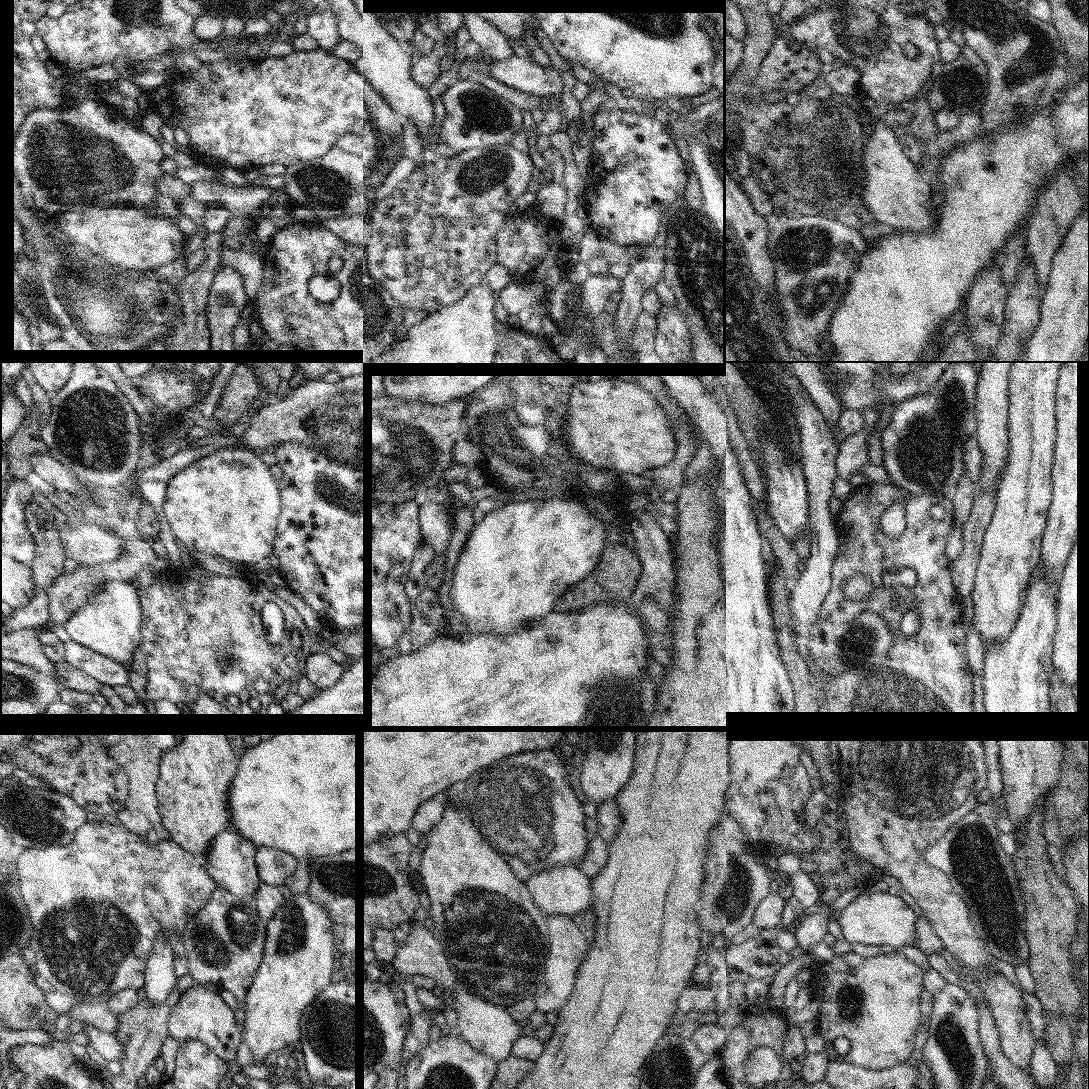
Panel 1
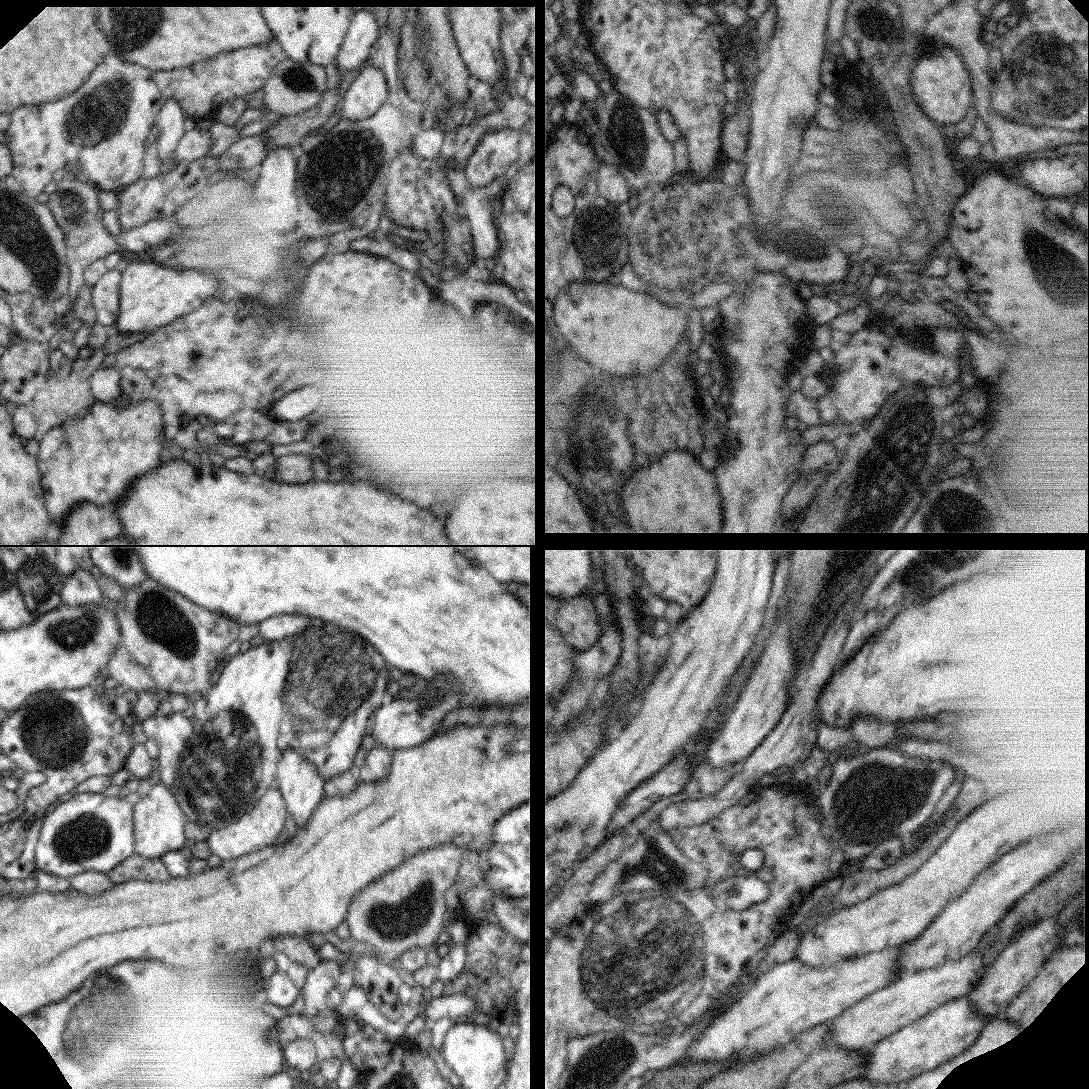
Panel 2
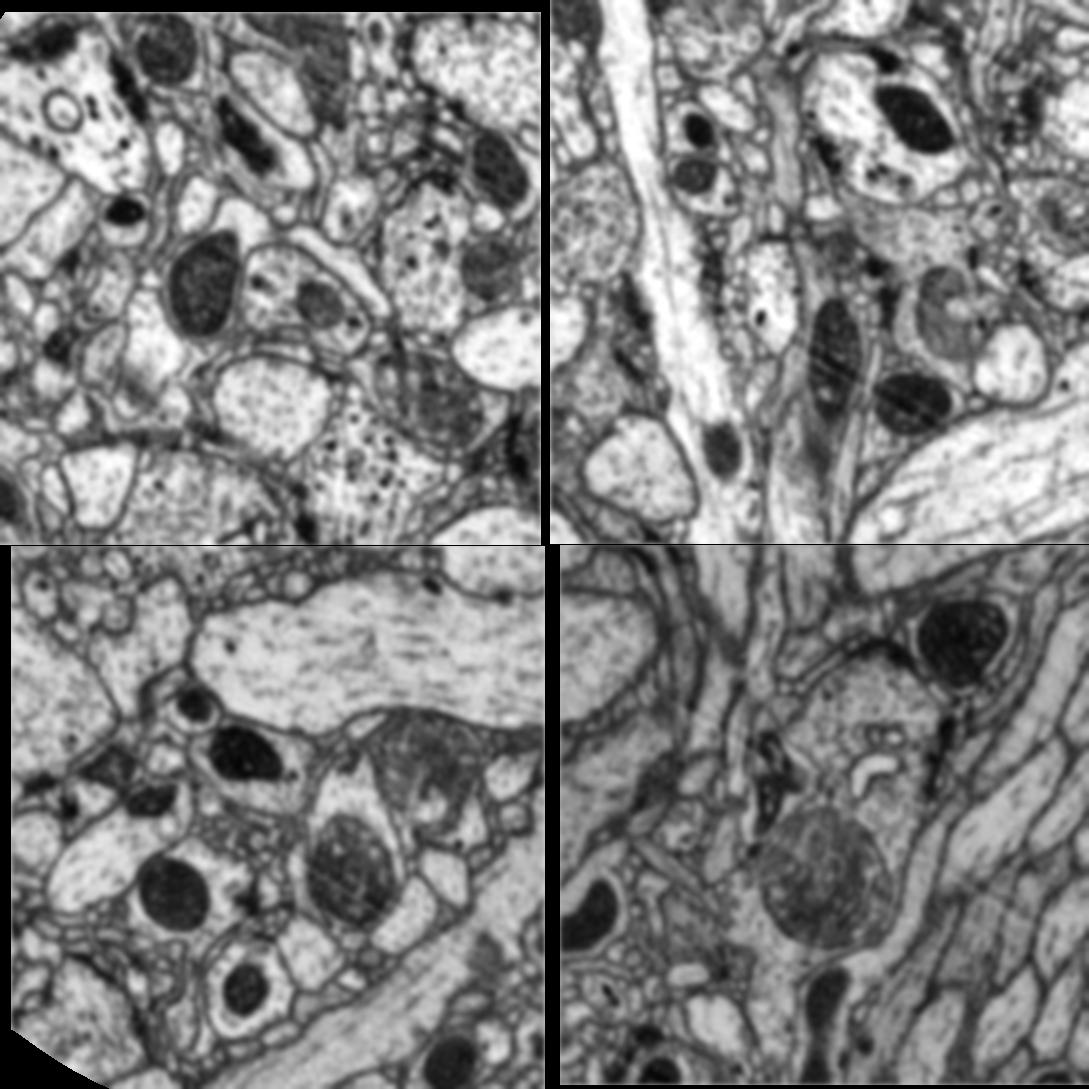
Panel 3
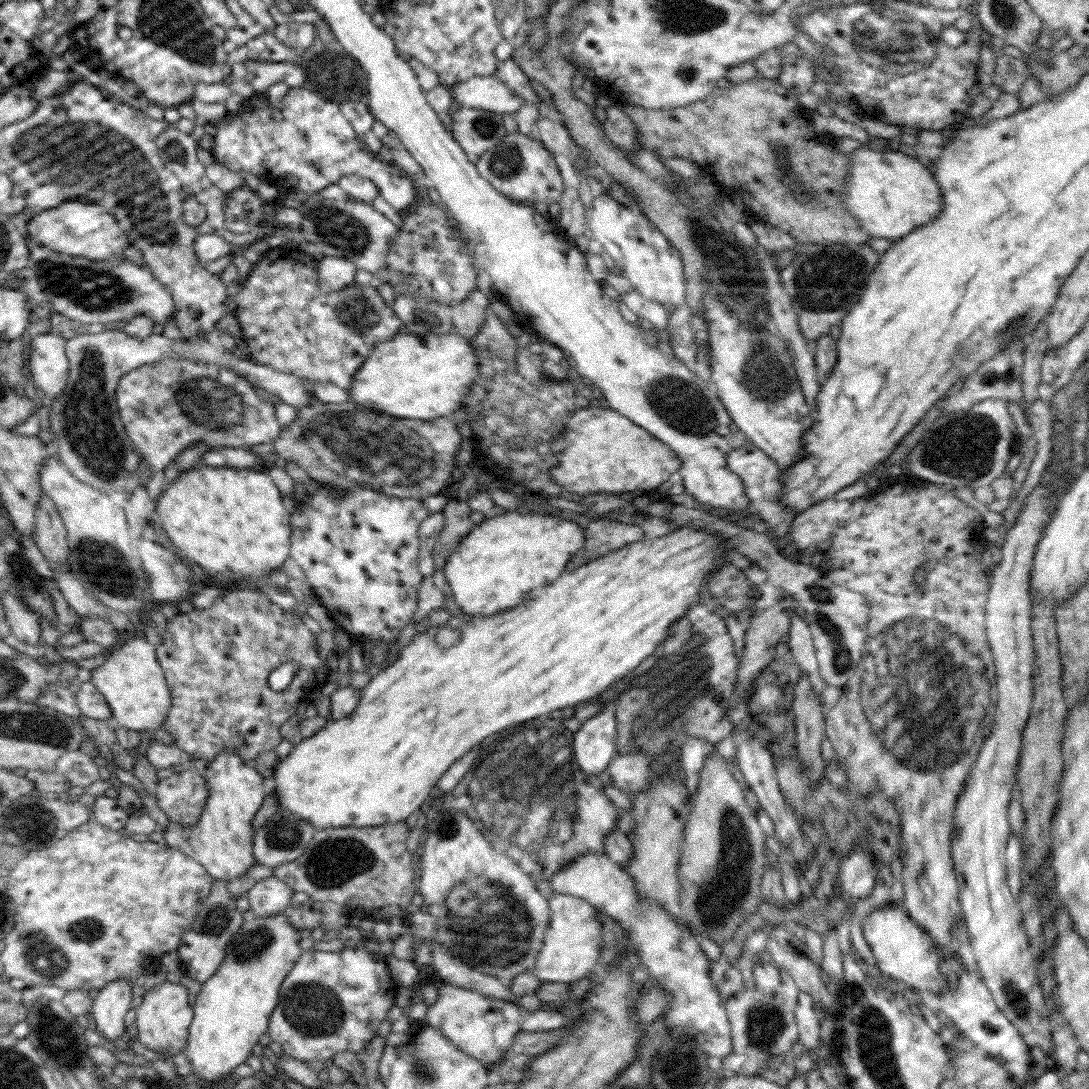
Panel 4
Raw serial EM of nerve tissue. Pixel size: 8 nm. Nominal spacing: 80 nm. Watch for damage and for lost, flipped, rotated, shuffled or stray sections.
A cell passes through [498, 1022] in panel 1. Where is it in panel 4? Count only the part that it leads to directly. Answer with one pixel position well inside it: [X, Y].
[482, 1025]

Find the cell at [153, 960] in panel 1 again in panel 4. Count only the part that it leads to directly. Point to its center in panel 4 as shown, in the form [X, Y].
[113, 1003]

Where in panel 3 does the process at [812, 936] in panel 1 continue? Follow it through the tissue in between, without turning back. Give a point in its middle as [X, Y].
[691, 974]

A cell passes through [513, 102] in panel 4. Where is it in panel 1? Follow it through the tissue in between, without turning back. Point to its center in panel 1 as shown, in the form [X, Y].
[525, 74]

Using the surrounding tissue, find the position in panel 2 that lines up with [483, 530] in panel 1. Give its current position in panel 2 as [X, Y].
[526, 488]

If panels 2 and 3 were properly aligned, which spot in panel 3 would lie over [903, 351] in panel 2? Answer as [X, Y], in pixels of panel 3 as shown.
[798, 255]

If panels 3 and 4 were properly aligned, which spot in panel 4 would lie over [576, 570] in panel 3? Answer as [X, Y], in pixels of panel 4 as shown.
[584, 552]

